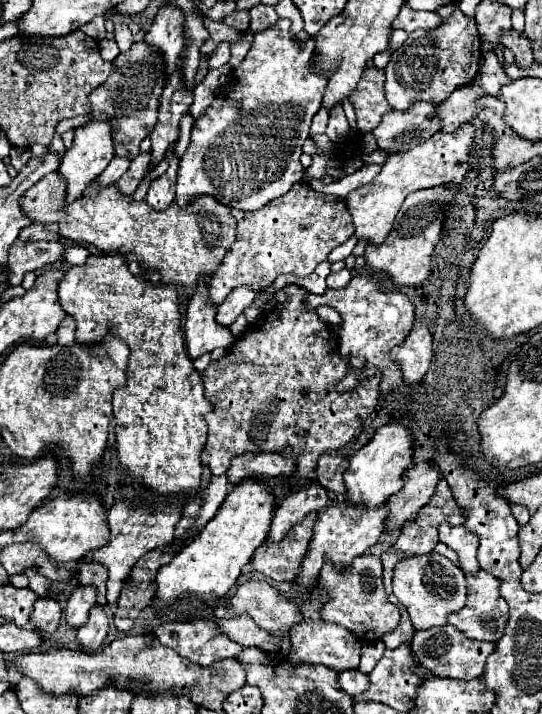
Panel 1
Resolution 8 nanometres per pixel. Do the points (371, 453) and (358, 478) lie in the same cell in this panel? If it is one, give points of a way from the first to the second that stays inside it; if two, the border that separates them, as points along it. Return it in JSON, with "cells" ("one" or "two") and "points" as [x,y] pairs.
{"cells":"one","points":[[364,466]]}

